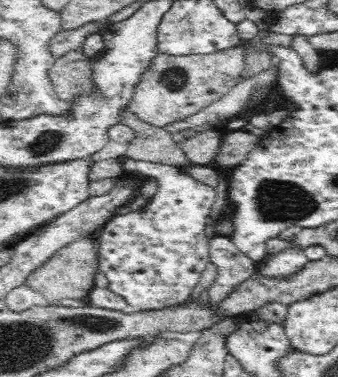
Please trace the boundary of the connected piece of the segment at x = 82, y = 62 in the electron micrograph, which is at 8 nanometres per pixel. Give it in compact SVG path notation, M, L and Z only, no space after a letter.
M82 48L69 50L52 62L47 68L47 78L61 100L77 104L83 95L98 94L94 62L95 59L87 56Z

